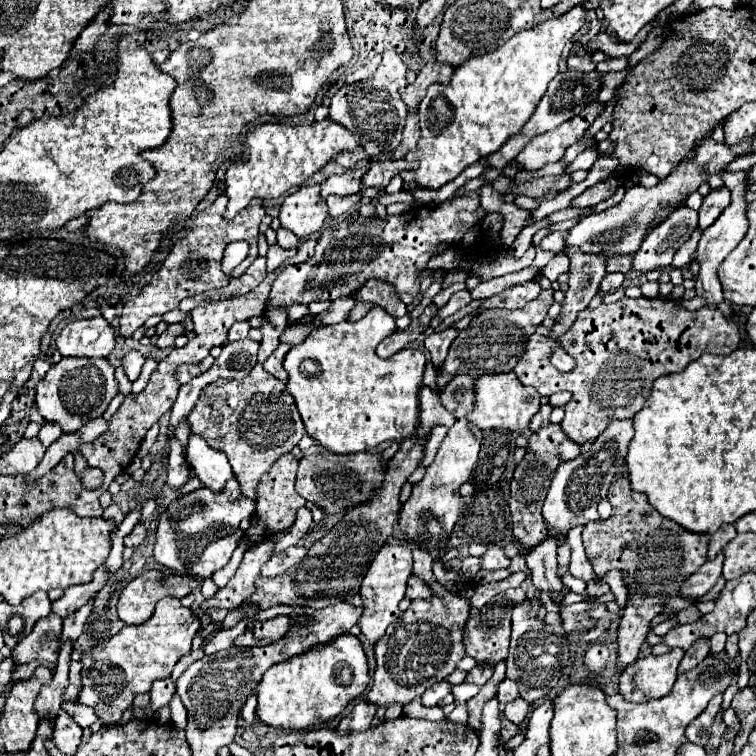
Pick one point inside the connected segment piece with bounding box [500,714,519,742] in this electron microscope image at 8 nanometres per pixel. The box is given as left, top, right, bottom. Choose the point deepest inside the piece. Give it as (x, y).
(508, 730)

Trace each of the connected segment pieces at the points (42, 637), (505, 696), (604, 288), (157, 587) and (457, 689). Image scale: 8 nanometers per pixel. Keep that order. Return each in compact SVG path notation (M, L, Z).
M51 612L47 618L39 620L29 636L17 644L13 650L13 660L19 664L31 662L31 660L45 660L45 662L57 662L57 650L59 650L59 638L61 638L61 624L63 620Z
M503 680L499 686L497 686L497 700L501 704L507 704L507 702L513 702L515 698L519 696L519 690L517 690L517 684L513 680Z
M607 274L605 278L603 278L603 284L601 284L601 292L613 292L613 290L617 290L617 288L621 288L621 284L623 284L623 280L625 280L625 276L623 274Z
M147 570L121 590L117 602L119 620L133 626L143 624L153 616L153 608L161 598L183 598L197 586L199 582L191 576L181 576L177 572Z
M459 684L454 685L453 690L451 690L451 694L455 696L455 702L457 704L465 704L469 698L473 698L475 694L479 694L481 688L475 684Z

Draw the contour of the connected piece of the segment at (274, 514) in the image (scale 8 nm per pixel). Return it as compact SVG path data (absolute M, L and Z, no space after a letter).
M287 452L287 454L281 454L281 456L273 462L273 466L269 468L269 472L265 472L265 474L261 476L261 480L259 480L259 484L257 484L257 508L255 508L255 514L251 516L251 526L249 526L249 530L243 534L243 540L241 540L239 546L235 548L229 564L227 564L223 570L219 570L219 572L215 572L215 574L211 576L211 580L215 582L217 588L223 588L223 586L233 578L233 574L237 572L239 562L243 560L243 554L245 554L253 544L259 544L259 542L267 540L269 536L273 536L273 534L289 528L289 526L295 522L297 510L305 506L305 500L295 492L295 486L293 486L293 484L295 484L295 474L297 474L297 464L299 464L299 460L297 460L291 452Z

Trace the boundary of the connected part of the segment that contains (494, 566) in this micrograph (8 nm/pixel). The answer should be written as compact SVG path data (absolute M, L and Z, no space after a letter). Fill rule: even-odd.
M489 546L487 554L481 558L481 570L499 570L507 566L509 566L509 558L505 558L501 546Z

